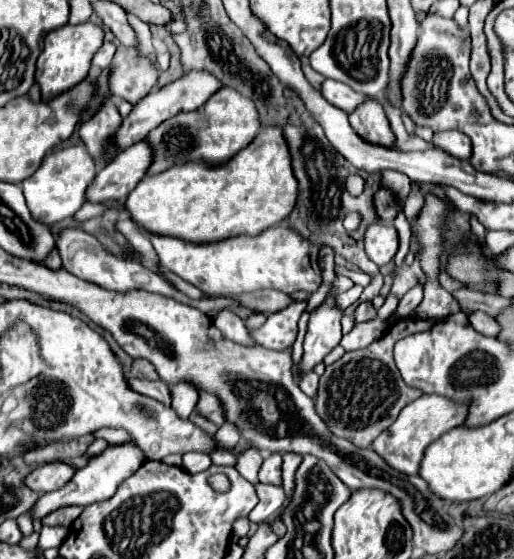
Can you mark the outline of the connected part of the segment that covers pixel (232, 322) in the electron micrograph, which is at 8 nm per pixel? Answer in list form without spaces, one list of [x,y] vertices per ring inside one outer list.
[[[222,311],[216,319],[216,327],[222,331],[222,335],[230,341],[236,341],[240,345],[252,345],[254,341],[248,337],[246,329],[244,329],[244,321],[240,317],[236,317],[230,311]]]

